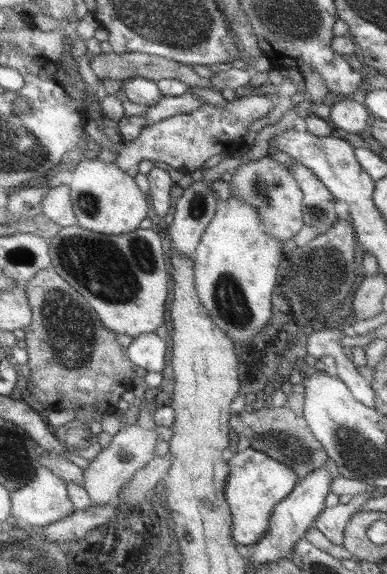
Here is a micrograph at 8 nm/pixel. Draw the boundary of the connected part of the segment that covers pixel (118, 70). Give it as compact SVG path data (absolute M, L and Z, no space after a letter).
M107 49L91 61L94 73L104 79L120 79L123 82L135 77L160 81L177 79L189 87L206 87L206 78L200 77L190 66L164 57L140 53L116 53Z

